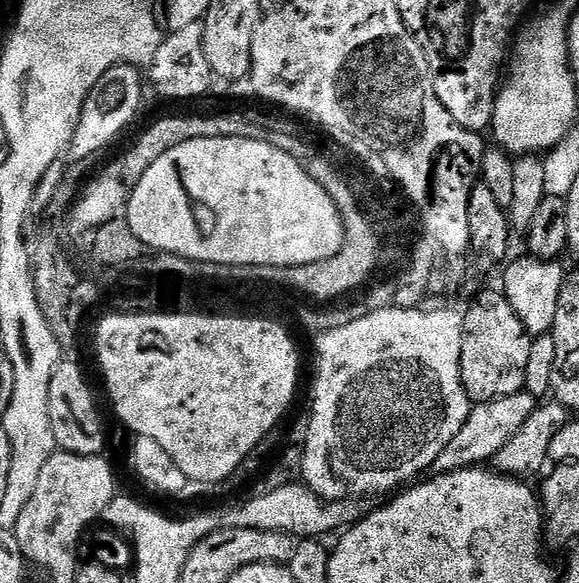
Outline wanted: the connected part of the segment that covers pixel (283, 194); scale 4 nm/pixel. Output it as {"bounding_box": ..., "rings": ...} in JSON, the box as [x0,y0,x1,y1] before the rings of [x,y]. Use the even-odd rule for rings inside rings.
{"bounding_box":[127,137,344,266],"rings":[[[214,137],[186,141],[174,149],[158,157],[158,161],[143,173],[142,179],[134,184],[128,196],[127,221],[140,241],[150,247],[153,252],[164,252],[180,258],[192,260],[199,265],[214,262],[215,265],[230,266],[298,266],[310,265],[318,261],[326,261],[334,257],[344,244],[344,218],[339,215],[334,201],[308,172],[303,163],[294,161],[290,153],[282,153],[282,149],[274,149],[274,145],[262,140],[235,139],[234,137]]]}

